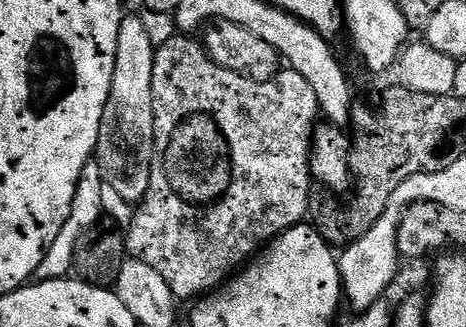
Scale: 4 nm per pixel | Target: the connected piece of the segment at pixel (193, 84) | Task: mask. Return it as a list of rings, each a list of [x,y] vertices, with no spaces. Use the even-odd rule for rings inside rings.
[[[183,32],[176,35],[160,41],[155,52],[155,151],[149,188],[138,203],[135,219],[125,230],[127,253],[132,259],[147,262],[149,268],[164,271],[172,288],[190,284],[183,262],[195,258],[195,290],[203,296],[222,286],[271,239],[306,219],[303,217],[313,187],[311,136],[320,117],[319,101],[309,80],[293,69],[280,69],[268,82],[249,80],[218,66],[202,41],[194,42],[194,37]]]

